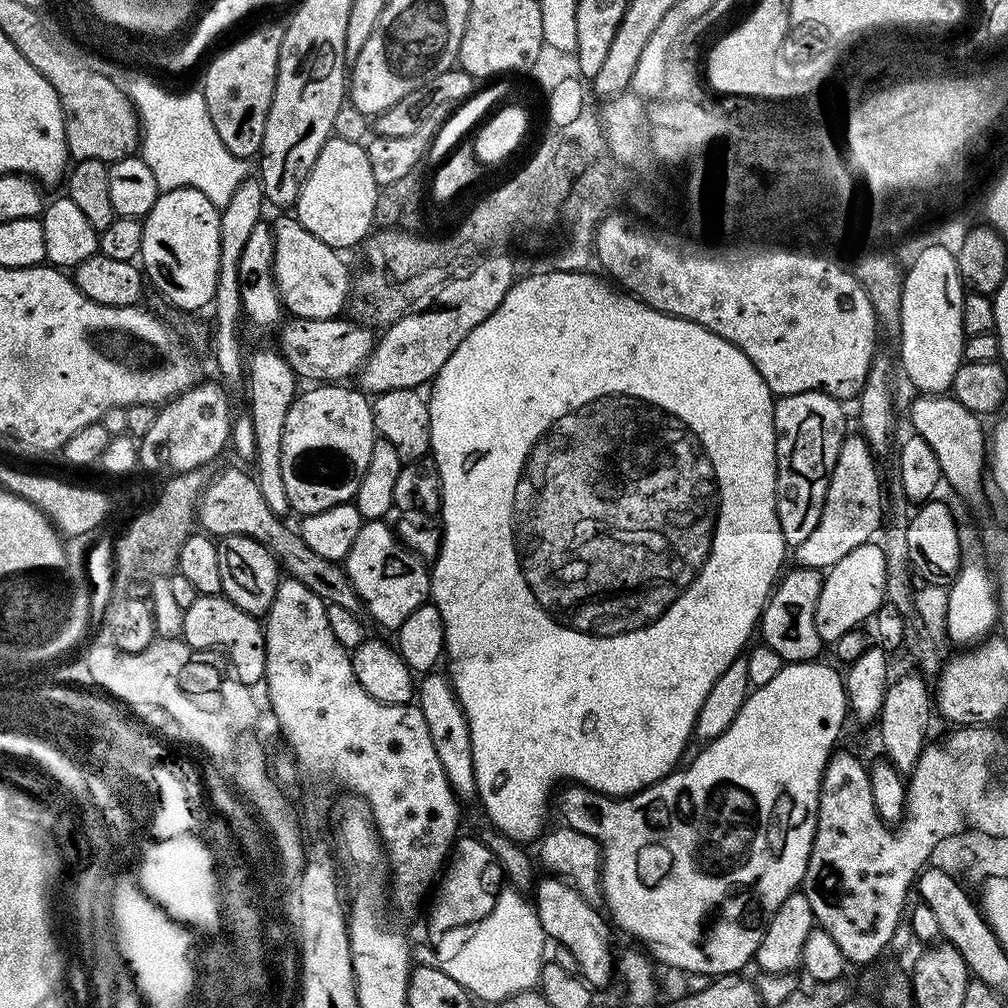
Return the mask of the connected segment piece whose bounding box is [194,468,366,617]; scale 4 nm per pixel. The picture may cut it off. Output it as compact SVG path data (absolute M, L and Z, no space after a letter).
M224 468L216 477L205 483L194 509L195 519L205 533L216 538L225 536L249 536L262 546L266 546L277 557L291 579L302 582L306 590L318 594L325 604L343 606L350 614L363 617L366 609L360 596L354 590L343 563L322 558L322 554L314 554L310 546L300 537L299 531L287 528L281 517L270 506L266 506L266 498L262 498L260 485L251 475L247 476L240 468Z

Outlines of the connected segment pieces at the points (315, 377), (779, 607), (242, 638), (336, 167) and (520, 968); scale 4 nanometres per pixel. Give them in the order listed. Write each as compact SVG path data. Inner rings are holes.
M288 318L279 325L280 345L278 351L295 370L301 381L344 382L347 376L355 377L372 352L373 329L352 320L311 320L310 318Z
M790 568L779 577L778 583L773 587L772 595L760 615L758 632L759 635L764 635L763 643L772 648L781 661L816 660L822 648L822 641L815 629L814 614L815 607L818 606L819 592L823 588L824 576L819 568Z
M223 594L199 595L189 609L183 611L184 627L182 639L192 650L213 648L228 659L231 675L245 686L259 685L266 670L266 642L264 625L253 613L234 606ZM257 620L257 621L256 621Z
M330 138L300 186L294 203L294 219L310 230L318 242L326 242L326 246L337 250L352 248L366 241L373 231L374 204L379 192L370 170L368 149Z
M506 886L501 889L490 914L473 925L467 939L440 962L440 967L475 999L499 1004L516 993L531 991L539 985L541 966L546 962L546 946L548 950L548 939L535 905L519 889Z

